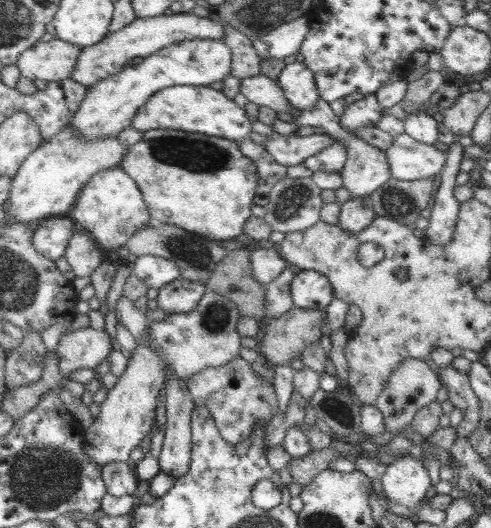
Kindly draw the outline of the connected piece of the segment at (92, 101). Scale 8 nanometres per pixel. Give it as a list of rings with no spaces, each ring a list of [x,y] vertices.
[[[197,39],[167,45],[144,57],[140,64],[125,66],[119,73],[98,81],[86,91],[83,101],[76,108],[73,119],[68,123],[73,131],[89,141],[118,137],[124,129],[131,127],[135,113],[156,91],[173,85],[207,86],[223,81],[231,71],[232,53],[221,39]]]

